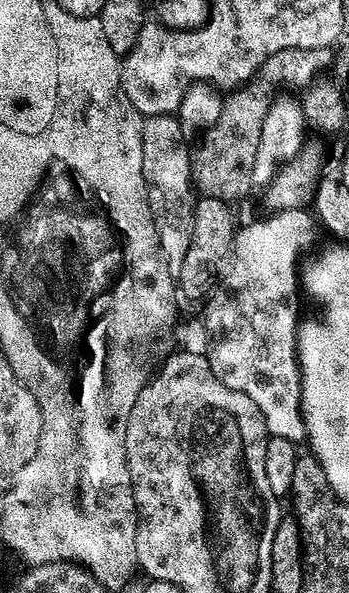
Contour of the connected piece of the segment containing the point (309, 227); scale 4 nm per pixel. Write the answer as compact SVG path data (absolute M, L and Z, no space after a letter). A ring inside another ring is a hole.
M303 208L301 210L281 210L273 213L267 222L250 222L243 230L241 227L234 236L232 257L228 262L230 271L227 272L226 279L223 282L221 279L217 289L205 299L204 305L206 307L195 318L188 319L186 323L183 321L176 330L176 342L178 338L177 345L181 349L203 354L208 360L208 364L212 364L212 372L216 372L216 376L221 382L228 384L228 388L236 388L236 392L244 392L244 396L251 398L252 404L256 404L256 408L260 408L260 412L264 416L266 433L269 437L283 438L295 444L306 442L306 425L302 419L302 374L298 371L298 328L300 325L300 317L298 318L298 294L300 298L300 261L298 262L298 253L313 240L314 226L316 227L315 215L309 209Z

